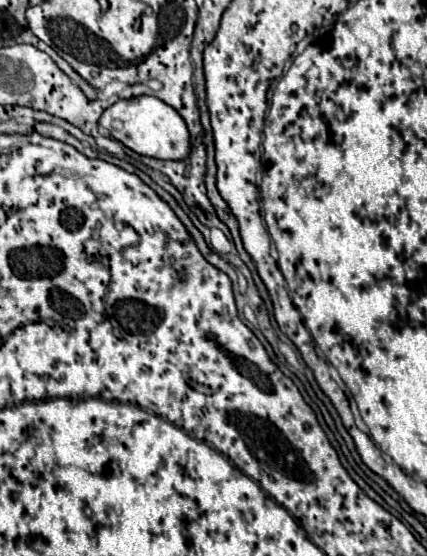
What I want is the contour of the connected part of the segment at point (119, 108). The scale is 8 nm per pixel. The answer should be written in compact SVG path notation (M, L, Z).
M142 95L142 97L118 101L102 113L100 125L106 131L110 131L114 139L118 139L120 143L124 143L126 147L130 147L140 155L180 161L180 159L186 159L190 151L190 133L184 119L178 115L176 109L172 109L170 105L166 105L156 97Z

